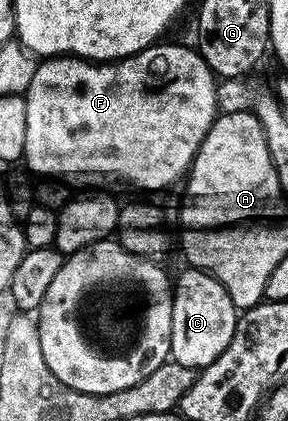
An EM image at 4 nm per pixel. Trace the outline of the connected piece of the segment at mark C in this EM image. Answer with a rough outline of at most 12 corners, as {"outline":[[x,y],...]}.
{"outline":[[186,270],[173,283],[169,355],[202,369],[233,341],[222,283]]}

